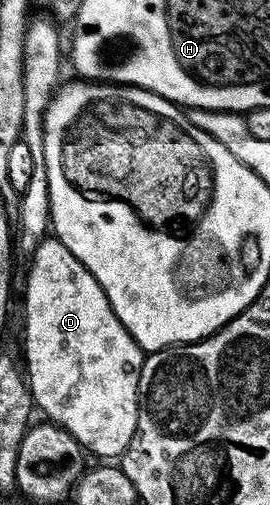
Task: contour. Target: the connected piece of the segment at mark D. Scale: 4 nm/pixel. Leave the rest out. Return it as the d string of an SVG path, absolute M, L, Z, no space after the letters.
M46 236L39 242L37 250L31 254L31 261L33 266L25 281L24 364L36 408L40 412L42 409L52 424L67 430L81 444L82 450L93 452L97 459L120 458L135 435L139 375L146 354L119 323L95 275L91 275L91 271L87 271L56 236Z

